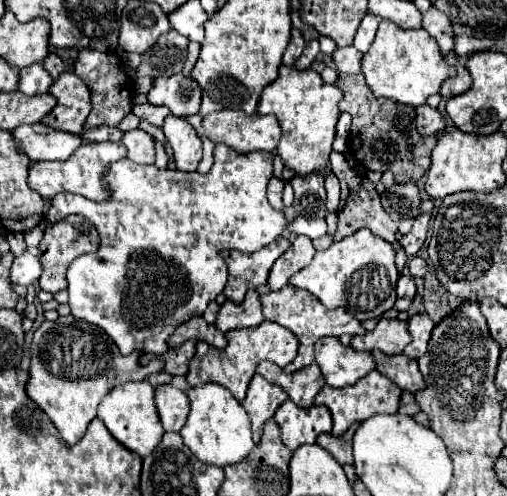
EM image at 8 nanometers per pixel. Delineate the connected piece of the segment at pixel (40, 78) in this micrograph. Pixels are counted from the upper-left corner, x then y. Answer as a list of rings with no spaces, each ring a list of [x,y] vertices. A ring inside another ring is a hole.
[[[35,63],[33,67],[27,67],[25,71],[21,71],[19,91],[23,91],[25,95],[43,95],[49,91],[51,83],[53,83],[51,75],[43,69],[41,63]]]

